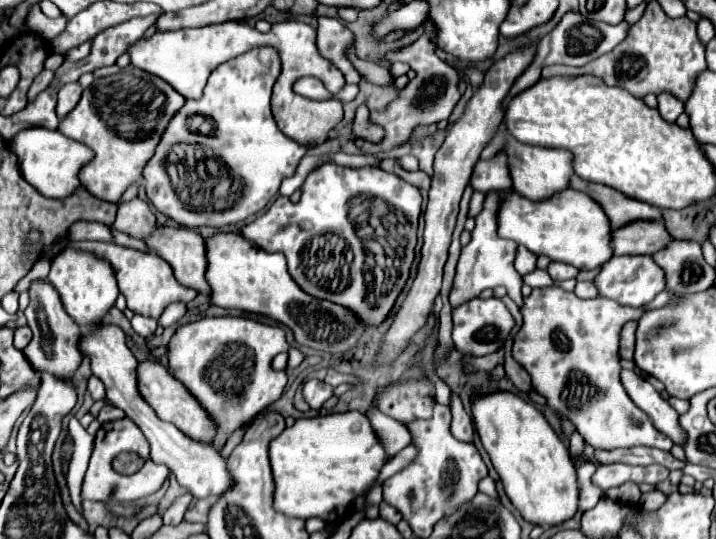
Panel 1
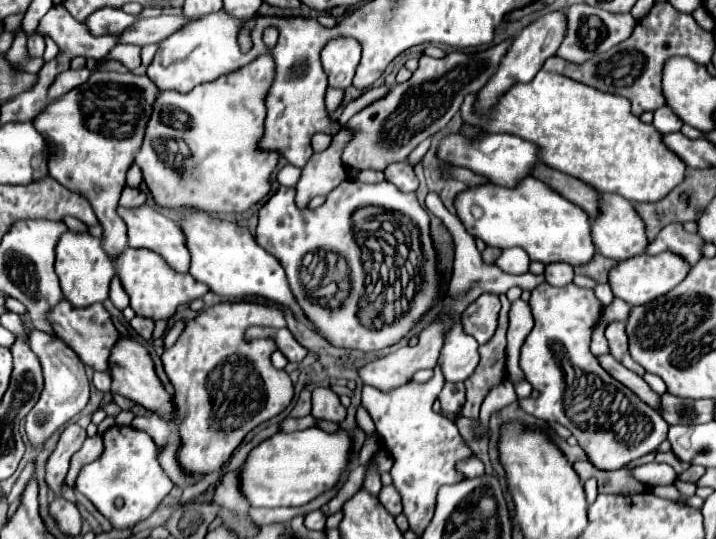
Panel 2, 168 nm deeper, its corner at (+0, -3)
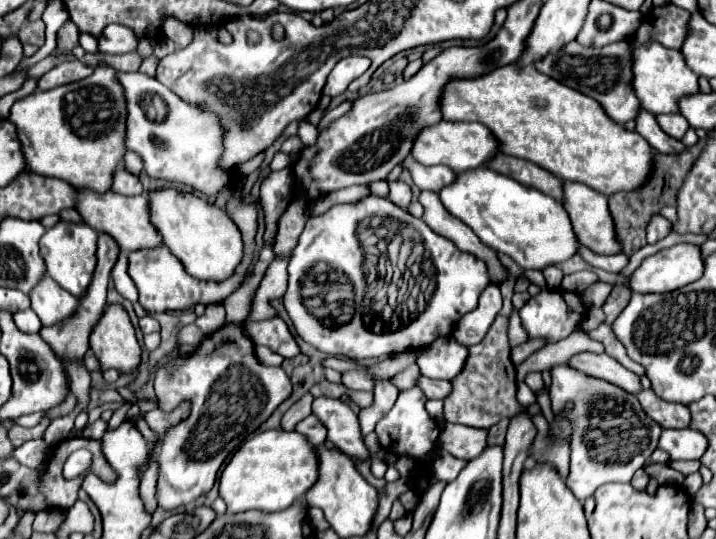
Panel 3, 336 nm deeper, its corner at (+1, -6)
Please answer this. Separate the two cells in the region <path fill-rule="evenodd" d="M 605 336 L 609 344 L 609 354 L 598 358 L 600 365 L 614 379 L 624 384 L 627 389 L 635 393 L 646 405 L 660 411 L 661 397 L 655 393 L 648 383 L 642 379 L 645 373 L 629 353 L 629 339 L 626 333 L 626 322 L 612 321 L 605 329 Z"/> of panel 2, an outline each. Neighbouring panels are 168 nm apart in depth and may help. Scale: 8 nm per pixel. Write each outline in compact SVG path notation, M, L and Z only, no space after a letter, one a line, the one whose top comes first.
M612 321L605 329L605 336L609 344L609 354L620 364L631 369L637 375L643 376L644 368L640 366L629 353L629 339L626 333L626 322Z
M611 354L602 355L602 357L598 358L598 361L600 361L600 365L602 365L607 373L610 373L614 379L624 384L632 393L635 393L641 401L652 407L652 409L655 409L656 412L660 411L660 395L649 387L641 375L637 375L637 373L634 373L631 369L624 367L624 365L616 361Z

